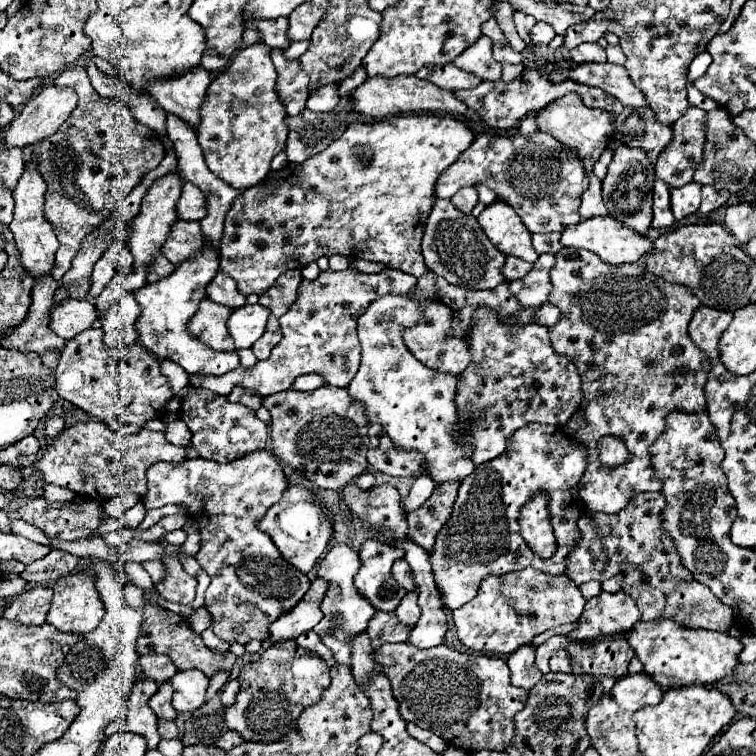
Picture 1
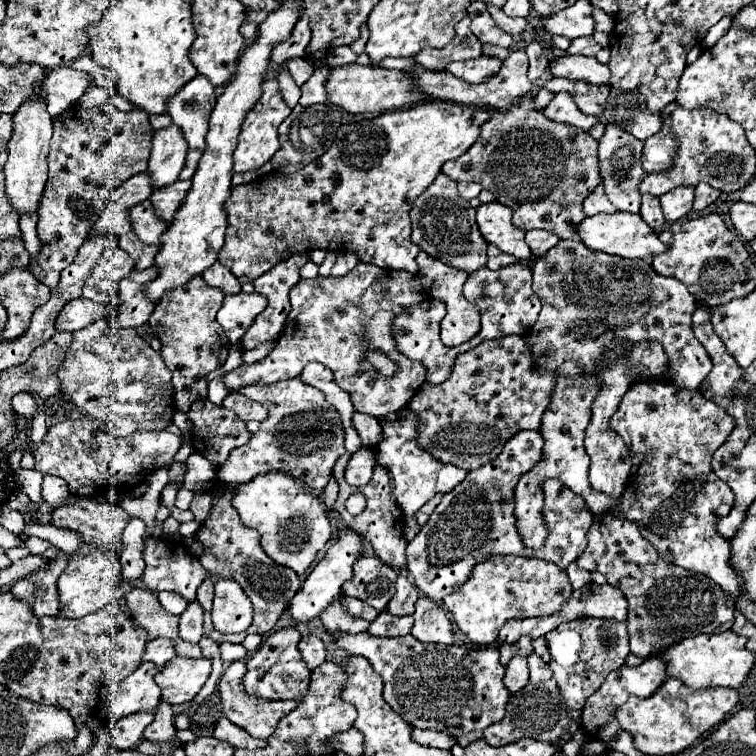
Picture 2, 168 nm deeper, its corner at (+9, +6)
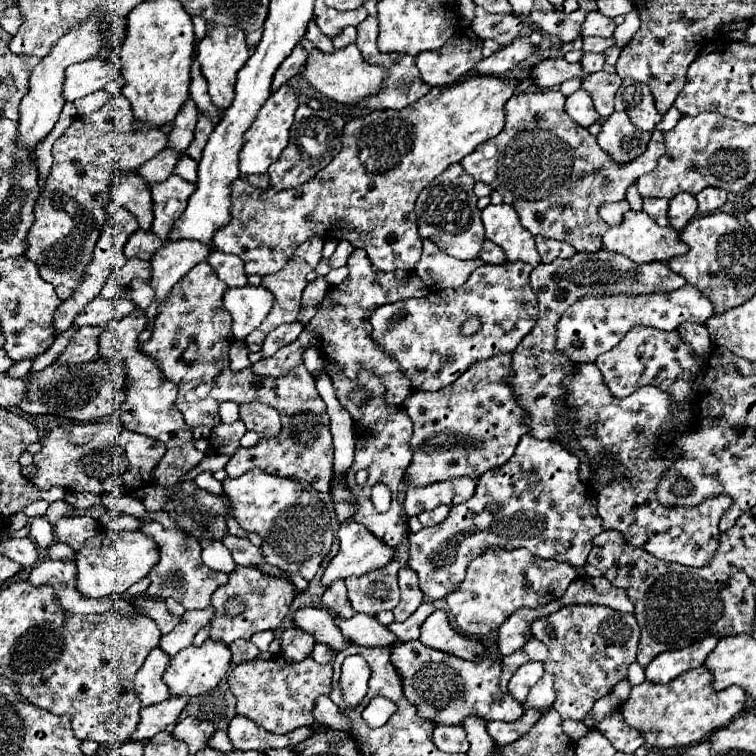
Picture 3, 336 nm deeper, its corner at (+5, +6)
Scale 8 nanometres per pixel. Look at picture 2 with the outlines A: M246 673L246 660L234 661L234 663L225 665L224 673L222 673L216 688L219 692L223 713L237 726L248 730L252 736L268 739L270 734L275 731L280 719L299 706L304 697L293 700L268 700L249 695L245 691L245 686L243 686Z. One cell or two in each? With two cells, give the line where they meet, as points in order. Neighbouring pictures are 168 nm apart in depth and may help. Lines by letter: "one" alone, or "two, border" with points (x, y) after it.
A: one

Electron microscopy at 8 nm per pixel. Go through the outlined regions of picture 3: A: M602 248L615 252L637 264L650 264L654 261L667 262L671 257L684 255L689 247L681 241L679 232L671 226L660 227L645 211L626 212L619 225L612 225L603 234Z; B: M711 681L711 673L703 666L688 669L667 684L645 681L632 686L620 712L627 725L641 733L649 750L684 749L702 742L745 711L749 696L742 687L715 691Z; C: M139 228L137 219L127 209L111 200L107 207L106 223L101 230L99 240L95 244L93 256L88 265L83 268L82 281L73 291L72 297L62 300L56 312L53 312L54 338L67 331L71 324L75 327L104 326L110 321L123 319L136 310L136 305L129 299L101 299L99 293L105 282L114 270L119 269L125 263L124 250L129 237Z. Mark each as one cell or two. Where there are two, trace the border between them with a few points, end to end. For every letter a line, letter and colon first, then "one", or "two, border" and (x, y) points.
A: one
B: one
C: two, border (97, 297), (93, 298), (76, 315), (72, 321), (73, 323)

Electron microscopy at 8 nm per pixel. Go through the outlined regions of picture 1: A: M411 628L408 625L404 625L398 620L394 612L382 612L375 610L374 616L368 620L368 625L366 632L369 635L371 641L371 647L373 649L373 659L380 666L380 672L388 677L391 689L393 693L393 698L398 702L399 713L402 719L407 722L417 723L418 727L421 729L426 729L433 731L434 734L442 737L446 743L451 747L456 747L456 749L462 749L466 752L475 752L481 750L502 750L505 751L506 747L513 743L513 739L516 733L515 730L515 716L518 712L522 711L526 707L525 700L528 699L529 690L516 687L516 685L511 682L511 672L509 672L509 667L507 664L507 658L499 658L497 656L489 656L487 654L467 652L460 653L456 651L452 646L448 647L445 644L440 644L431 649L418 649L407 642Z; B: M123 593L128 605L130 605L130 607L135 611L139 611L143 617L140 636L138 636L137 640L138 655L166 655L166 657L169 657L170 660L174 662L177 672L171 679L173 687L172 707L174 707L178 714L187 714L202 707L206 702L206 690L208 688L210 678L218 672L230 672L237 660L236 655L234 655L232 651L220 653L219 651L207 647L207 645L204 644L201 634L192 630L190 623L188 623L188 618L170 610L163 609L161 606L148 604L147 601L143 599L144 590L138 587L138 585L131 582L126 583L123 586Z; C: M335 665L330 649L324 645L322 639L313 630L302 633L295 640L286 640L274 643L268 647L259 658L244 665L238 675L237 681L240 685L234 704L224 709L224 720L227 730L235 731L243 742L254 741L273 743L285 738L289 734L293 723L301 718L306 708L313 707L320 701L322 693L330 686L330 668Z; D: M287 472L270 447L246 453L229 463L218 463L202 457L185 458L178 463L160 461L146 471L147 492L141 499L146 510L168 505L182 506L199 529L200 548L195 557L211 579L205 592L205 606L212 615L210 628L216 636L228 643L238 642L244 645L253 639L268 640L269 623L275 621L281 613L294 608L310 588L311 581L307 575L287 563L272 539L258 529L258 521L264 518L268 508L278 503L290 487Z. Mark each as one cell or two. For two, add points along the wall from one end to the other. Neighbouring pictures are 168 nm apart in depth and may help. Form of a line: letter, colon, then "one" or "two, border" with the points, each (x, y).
A: two, border (406, 642), (386, 642), (373, 652)
B: two, border (177, 672), (195, 668), (209, 678)
C: two, border (295, 640), (302, 648), (317, 654), (330, 667)
D: one

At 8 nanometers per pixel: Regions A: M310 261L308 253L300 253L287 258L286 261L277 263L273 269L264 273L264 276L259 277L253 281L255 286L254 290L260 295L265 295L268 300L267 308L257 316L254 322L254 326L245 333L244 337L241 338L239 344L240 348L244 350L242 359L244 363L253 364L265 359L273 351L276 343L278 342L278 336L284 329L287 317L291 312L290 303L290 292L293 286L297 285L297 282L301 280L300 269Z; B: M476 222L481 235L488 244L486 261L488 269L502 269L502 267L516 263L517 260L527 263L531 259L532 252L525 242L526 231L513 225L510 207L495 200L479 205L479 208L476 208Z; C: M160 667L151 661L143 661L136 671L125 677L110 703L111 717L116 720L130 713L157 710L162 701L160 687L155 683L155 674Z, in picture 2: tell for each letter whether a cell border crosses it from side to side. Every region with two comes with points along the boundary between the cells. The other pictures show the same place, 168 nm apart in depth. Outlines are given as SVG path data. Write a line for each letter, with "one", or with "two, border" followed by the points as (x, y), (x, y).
A: two, border (277, 337), (266, 340), (254, 348), (244, 350)
B: two, border (488, 244), (494, 244), (505, 253), (517, 259)
C: one

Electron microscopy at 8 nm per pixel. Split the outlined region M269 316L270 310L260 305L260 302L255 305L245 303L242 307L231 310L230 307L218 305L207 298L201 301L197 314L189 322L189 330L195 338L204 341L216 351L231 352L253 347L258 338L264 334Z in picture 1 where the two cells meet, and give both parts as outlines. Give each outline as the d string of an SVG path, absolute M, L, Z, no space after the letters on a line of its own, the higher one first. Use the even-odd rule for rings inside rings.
M210 298L204 299L198 307L197 314L189 322L189 330L195 338L204 341L216 351L234 351L234 340L226 328L230 314L230 307L213 303Z
M260 302L255 305L245 303L242 307L232 310L226 328L234 340L235 350L253 347L264 334L269 316L270 310L260 305Z

